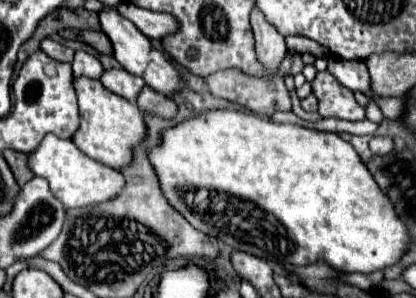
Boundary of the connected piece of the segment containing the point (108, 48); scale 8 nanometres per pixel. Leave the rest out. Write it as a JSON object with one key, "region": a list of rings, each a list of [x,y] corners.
{"region":[[[83,31],[79,33],[81,41],[85,41],[87,45],[91,45],[95,51],[103,53],[103,55],[113,55],[113,45],[109,41],[109,37],[105,33],[99,33],[99,31]]]}

